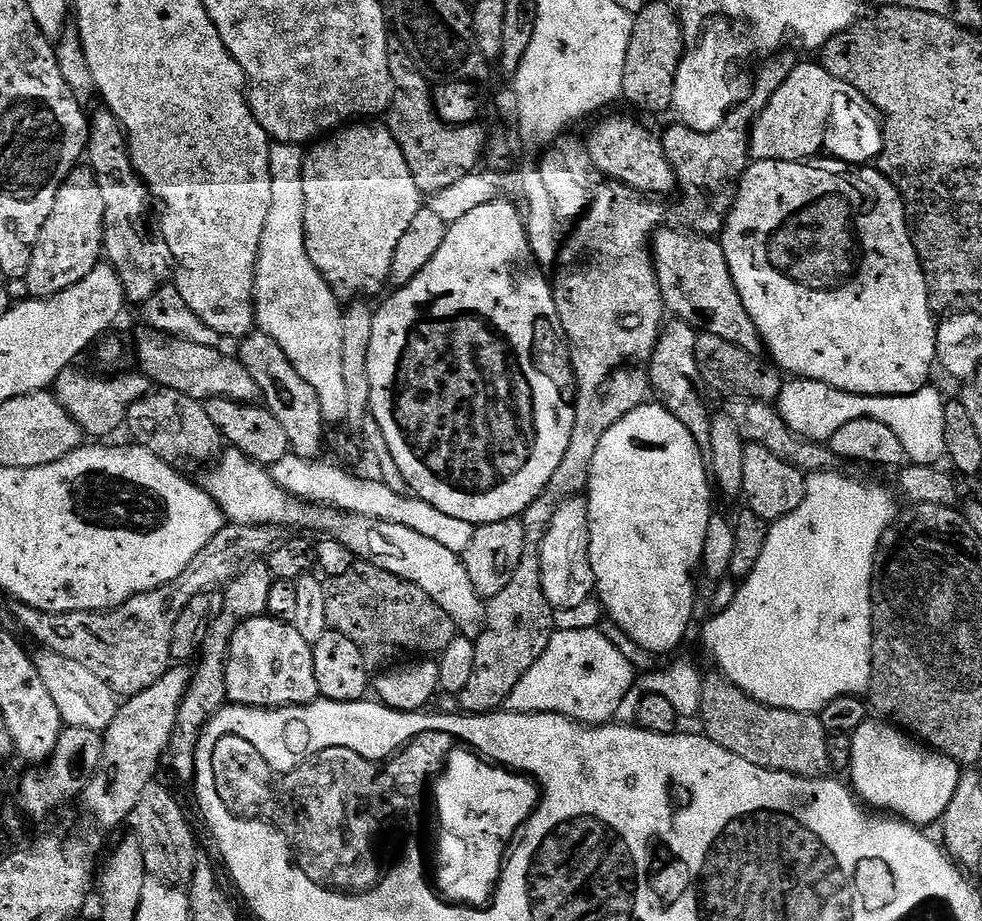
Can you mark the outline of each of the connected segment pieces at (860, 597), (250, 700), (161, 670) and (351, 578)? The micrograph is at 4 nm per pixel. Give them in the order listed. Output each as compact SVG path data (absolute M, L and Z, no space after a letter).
M836 470L807 473L804 482L804 501L798 510L791 512L786 518L775 521L768 529L766 550L762 550L762 558L758 558L758 566L749 576L743 577L737 587L736 597L731 606L724 612L717 612L712 621L704 628L704 644L710 655L716 659L719 671L734 686L738 686L748 696L758 702L768 704L772 708L785 708L799 712L819 713L826 702L834 702L834 698L843 696L860 696L872 687L872 564L876 560L876 551L884 532L891 526L898 515L898 507L892 496L884 488L876 484L863 484L860 480L847 480L839 476Z
M265 614L242 622L230 642L226 694L231 703L251 708L289 708L313 704L320 691L318 678L314 678L312 645L284 618Z
M225 523L223 528L194 554L194 559L190 561L190 566L178 574L170 582L166 582L161 588L155 588L149 592L143 592L140 596L132 596L122 606L109 608L106 612L47 612L46 610L34 610L34 606L16 602L11 606L12 612L16 615L16 620L37 640L41 649L58 654L62 658L71 658L73 662L78 662L86 670L90 670L97 678L102 678L106 686L115 692L117 697L127 698L154 686L162 674L166 674L168 669L173 667L172 639L174 638L174 625L178 618L182 618L182 610L190 606L193 598L198 598L198 594L220 590L227 586L242 570L246 570L248 564L253 564L256 560L264 560L271 554L279 544L283 544L286 539L285 529L278 524L233 524Z
M371 562L353 563L346 574L331 577L324 585L324 593L329 629L346 634L346 638L362 650L362 658L366 658L372 670L383 669L405 658L439 657L458 635L450 614L446 614L446 610L442 610L426 590Z

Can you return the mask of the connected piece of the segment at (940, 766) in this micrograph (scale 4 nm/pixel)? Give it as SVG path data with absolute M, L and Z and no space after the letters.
M880 718L862 722L851 737L850 784L869 809L892 812L888 814L913 826L925 826L935 820L937 823L943 817L946 806L950 806L950 798L954 798L954 790L958 790L961 764Z

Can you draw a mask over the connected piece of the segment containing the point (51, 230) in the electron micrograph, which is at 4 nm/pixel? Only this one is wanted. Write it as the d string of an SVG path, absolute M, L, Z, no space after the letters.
M78 166L68 175L66 182L58 190L58 198L54 198L54 210L50 210L50 218L46 218L46 226L42 226L42 234L38 234L38 242L34 242L34 254L30 258L30 270L24 275L28 283L28 296L43 298L62 294L62 290L70 290L90 270L101 263L104 251L104 215L106 202L102 202L102 190L98 190L98 178L91 167Z

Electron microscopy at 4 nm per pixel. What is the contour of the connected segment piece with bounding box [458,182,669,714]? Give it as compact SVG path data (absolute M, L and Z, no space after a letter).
M604 182L597 192L595 189L591 193L588 211L579 217L572 242L563 249L563 259L588 259L581 264L570 265L565 272L557 271L556 280L554 276L551 281L554 306L558 306L560 331L568 341L568 355L572 357L572 371L576 373L574 430L570 434L570 446L566 446L562 463L558 470L554 470L554 478L550 478L542 494L538 494L538 498L534 498L534 502L526 506L522 517L526 530L526 546L522 550L522 562L518 562L518 570L514 570L514 578L506 582L506 590L502 590L502 594L487 601L484 631L474 640L474 674L470 674L470 682L466 682L466 686L458 694L458 708L461 713L487 714L503 709L514 686L522 682L522 674L526 674L526 670L530 670L530 666L534 666L534 662L542 658L546 646L550 646L552 633L557 631L557 613L546 598L542 586L540 543L544 540L544 531L548 529L550 522L554 522L554 514L561 504L565 500L579 497L587 489L594 454L598 454L598 442L602 442L606 430L610 430L614 422L626 418L630 410L649 399L648 367L666 323L666 309L662 290L658 286L656 265L653 264L646 245L656 229L663 228L668 223L668 208L664 202L656 198L649 199L645 193L625 184Z

